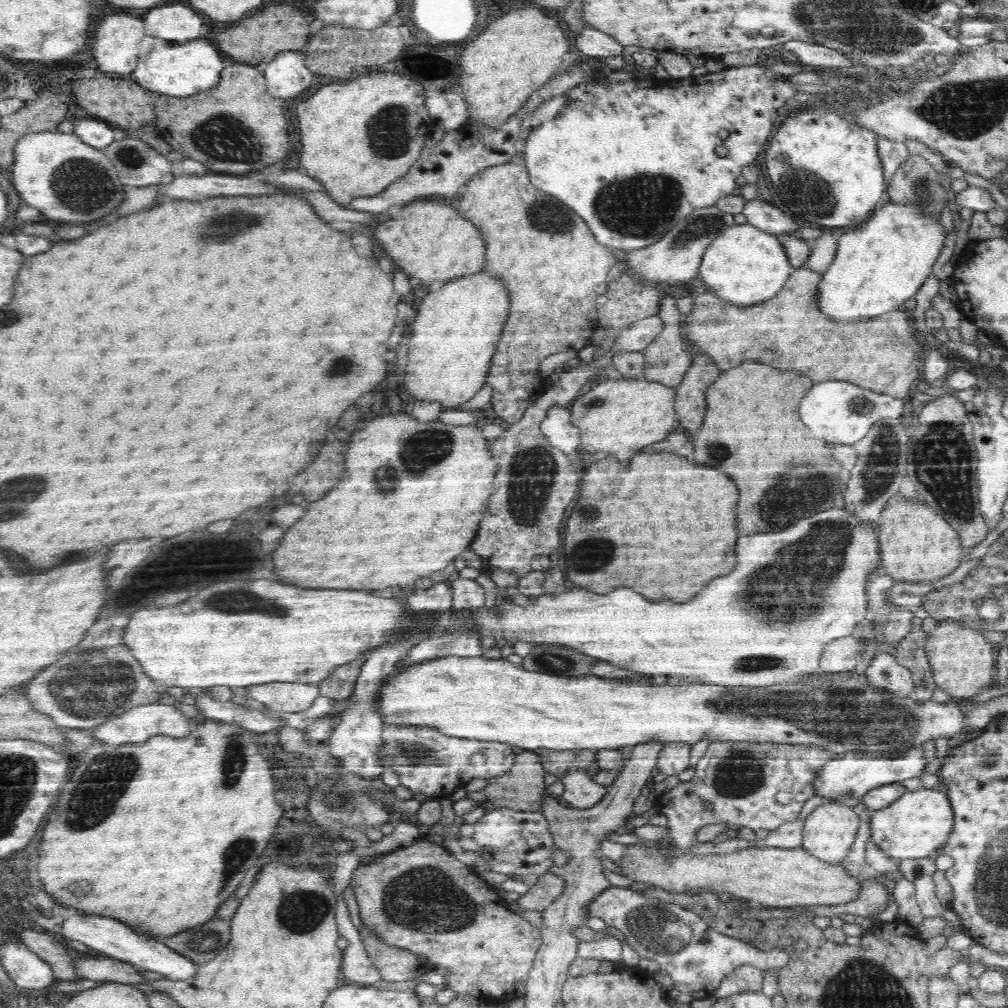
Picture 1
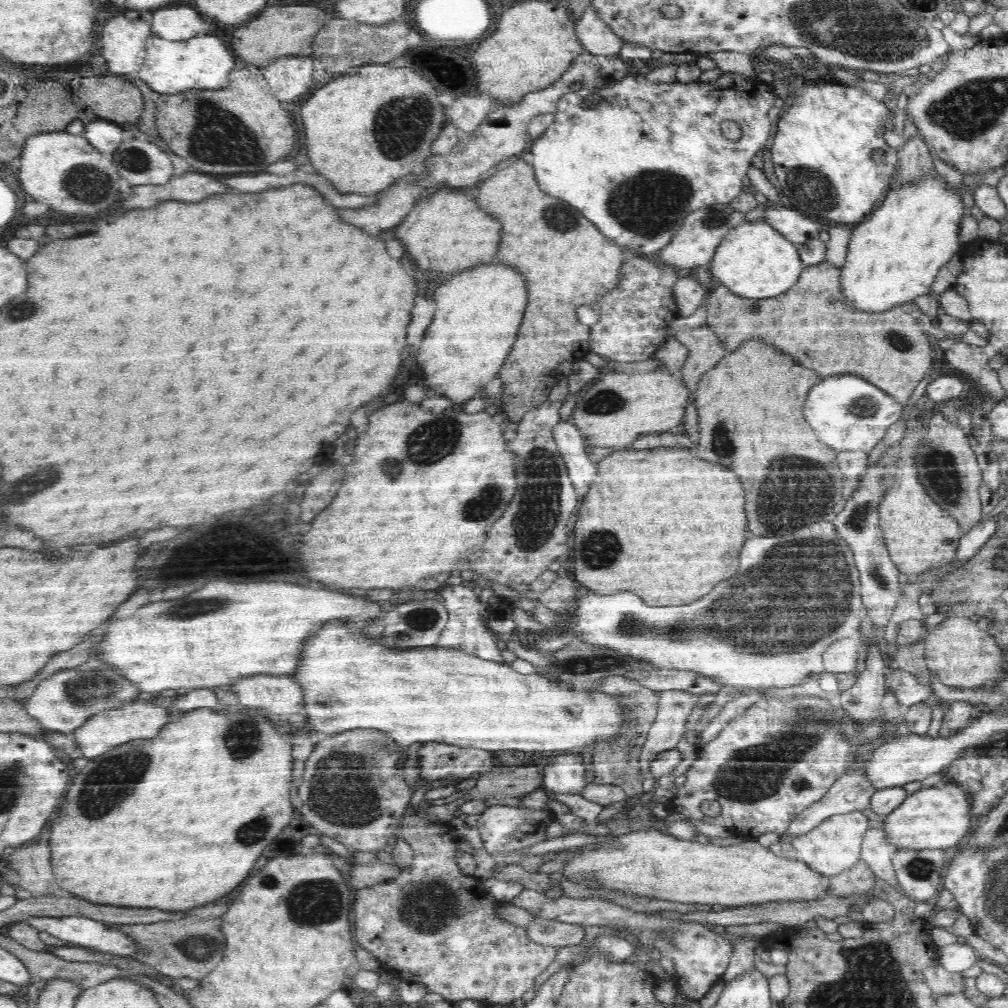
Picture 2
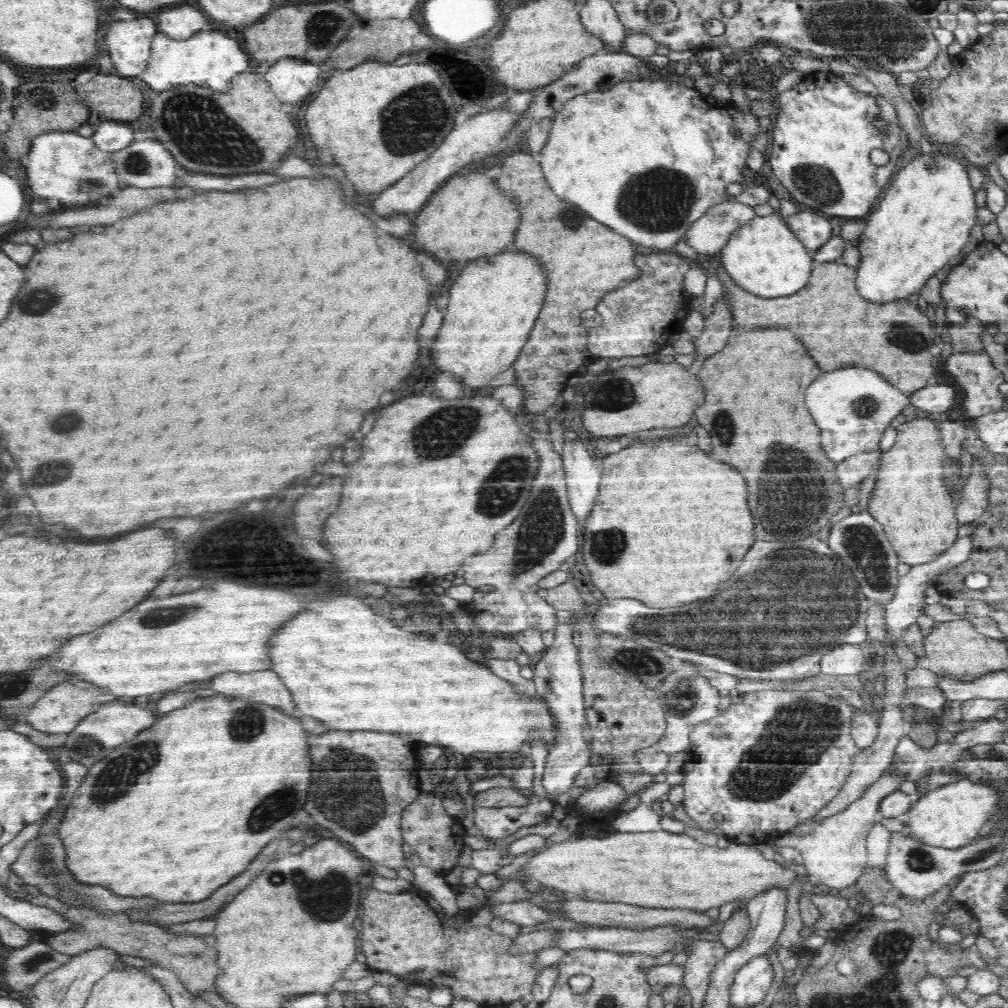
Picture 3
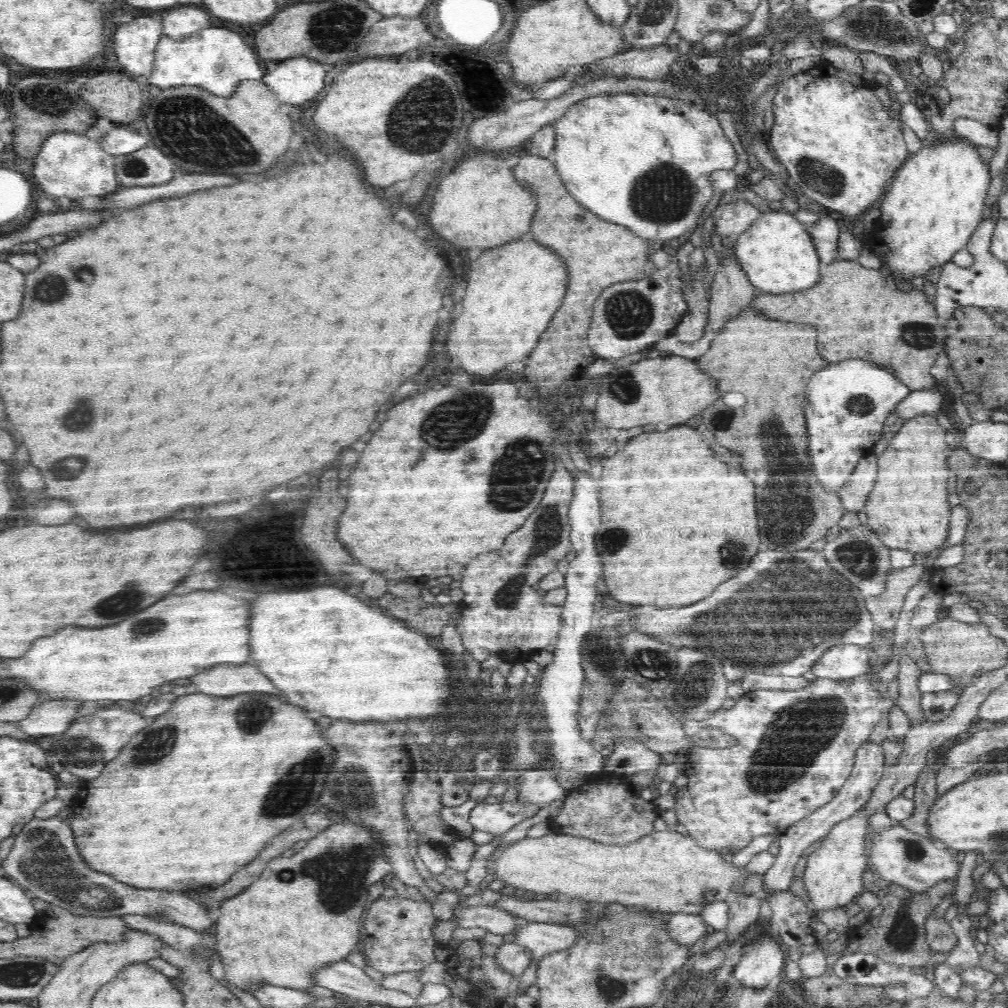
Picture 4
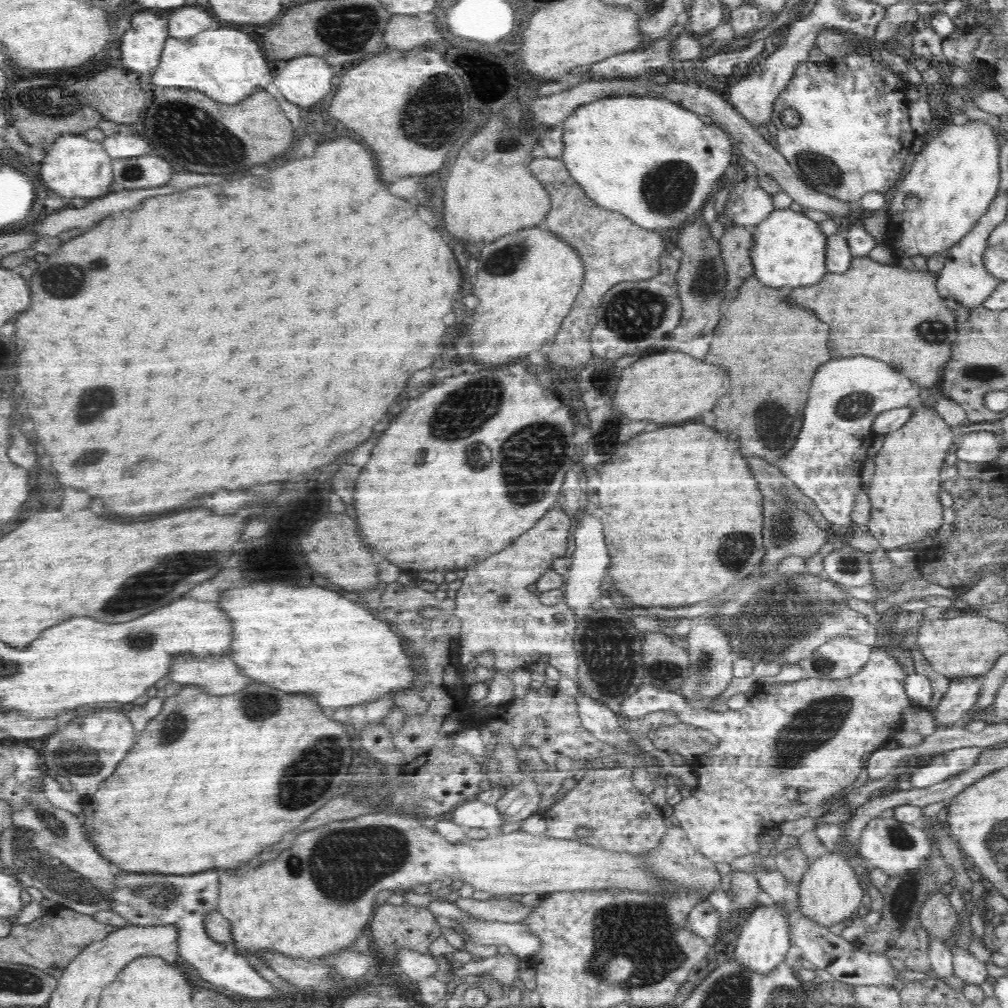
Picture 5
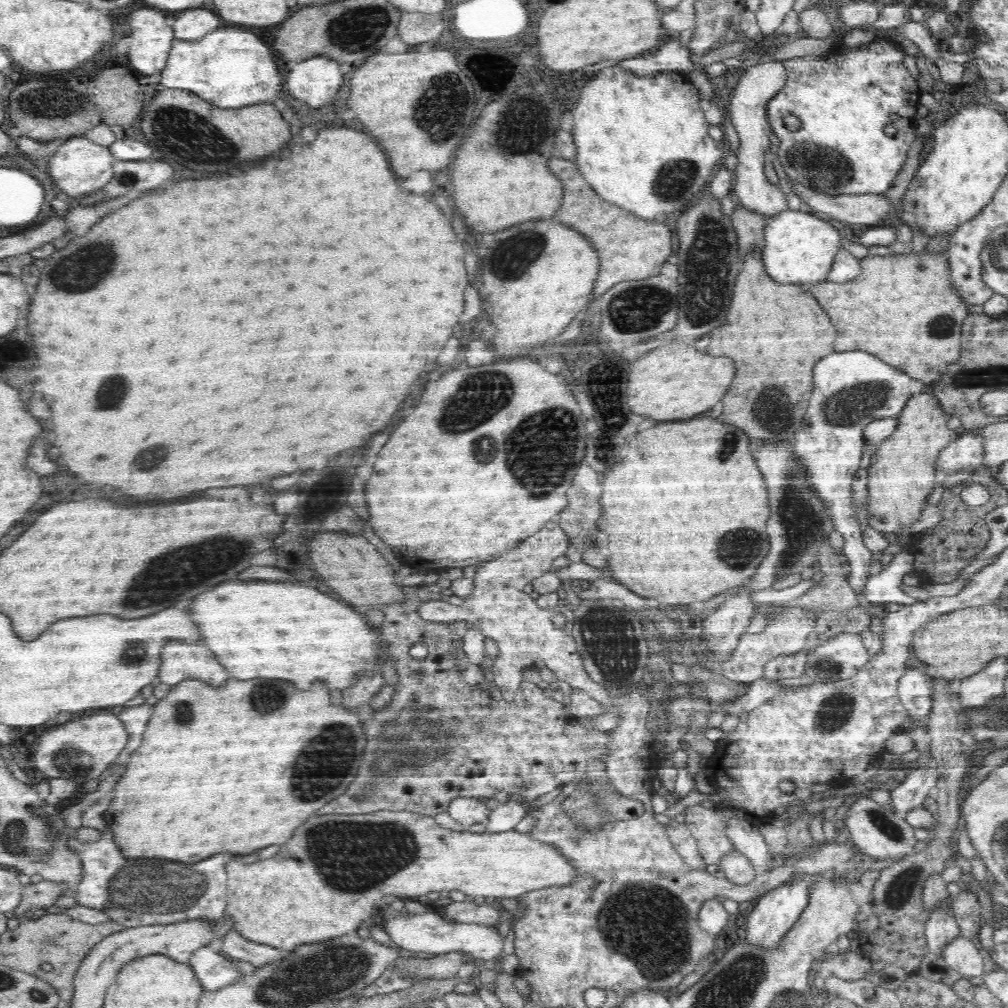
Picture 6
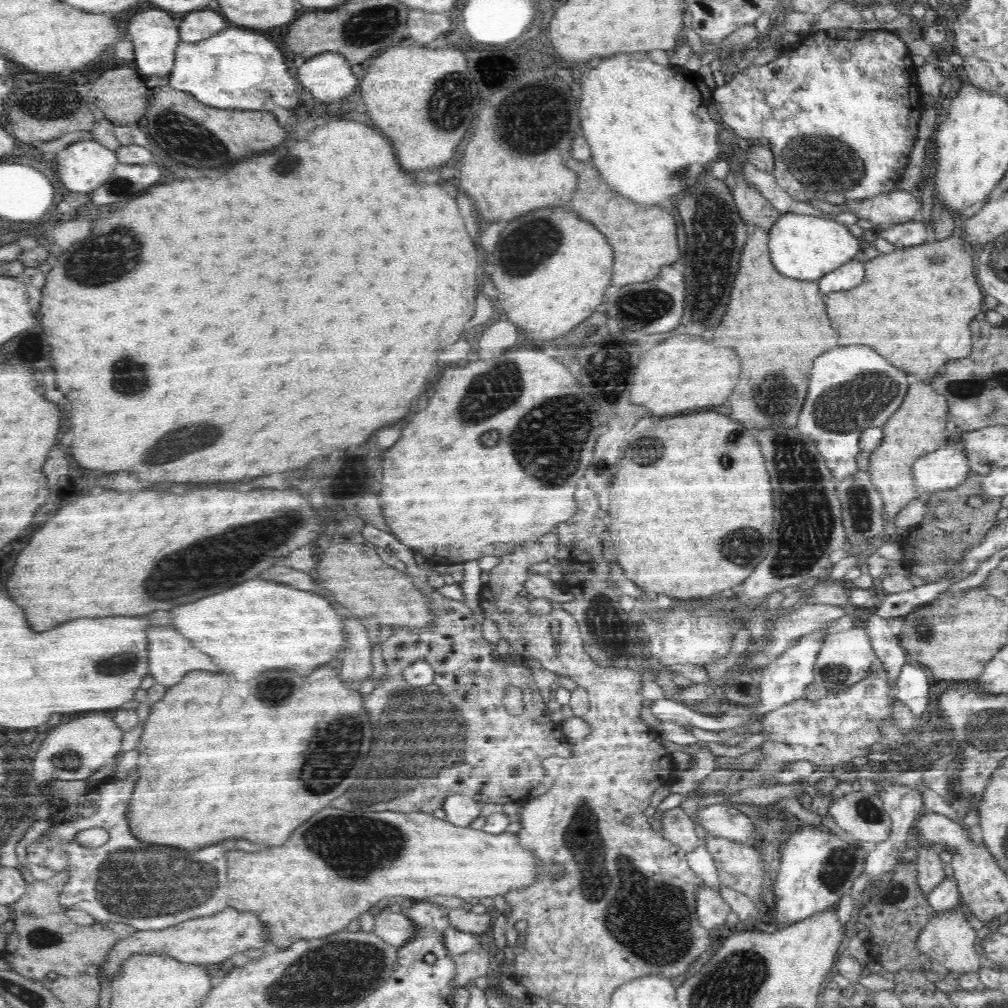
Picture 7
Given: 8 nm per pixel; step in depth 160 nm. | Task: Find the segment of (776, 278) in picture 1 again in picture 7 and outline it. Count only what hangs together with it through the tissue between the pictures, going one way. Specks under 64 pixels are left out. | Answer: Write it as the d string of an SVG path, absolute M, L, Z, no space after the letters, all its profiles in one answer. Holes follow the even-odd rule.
M783 214L770 228L768 238L772 264L789 279L817 281L846 262L861 258L862 253L859 238L854 237L848 227L813 215Z

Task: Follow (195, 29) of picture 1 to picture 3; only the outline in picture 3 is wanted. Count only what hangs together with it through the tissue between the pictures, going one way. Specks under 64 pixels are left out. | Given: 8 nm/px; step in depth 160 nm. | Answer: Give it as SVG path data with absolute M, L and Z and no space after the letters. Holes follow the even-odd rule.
M192 6L170 8L158 14L158 20L155 21L158 24L158 32L164 32L174 40L186 40L196 32L210 30L208 16Z

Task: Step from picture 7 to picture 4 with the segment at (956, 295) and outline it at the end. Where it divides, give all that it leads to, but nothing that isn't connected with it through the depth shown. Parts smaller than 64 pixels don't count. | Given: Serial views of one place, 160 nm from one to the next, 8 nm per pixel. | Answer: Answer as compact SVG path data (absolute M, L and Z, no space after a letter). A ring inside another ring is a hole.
M842 258L832 263L822 266L822 276L814 288L781 295L760 294L751 302L752 307L756 313L776 320L816 326L818 346L824 350L822 358L828 362L840 362L846 358L870 360L894 372L893 375L901 379L911 391L933 389L937 380L932 376L930 368L938 360L938 354L945 347L948 337L944 322L924 291L912 289L904 292L892 286L892 292L888 290L884 294L892 294L892 308L862 308L870 306L872 300L882 298L880 290L870 290L872 286L880 288L878 272ZM844 304L854 308L840 308Z

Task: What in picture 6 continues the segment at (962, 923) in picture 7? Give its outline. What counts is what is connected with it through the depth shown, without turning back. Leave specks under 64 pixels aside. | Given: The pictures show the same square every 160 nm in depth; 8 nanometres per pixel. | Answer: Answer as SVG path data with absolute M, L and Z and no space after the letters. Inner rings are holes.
M962 935L944 946L942 958L946 961L950 971L955 970L962 978L982 978L985 975L986 955L977 942Z

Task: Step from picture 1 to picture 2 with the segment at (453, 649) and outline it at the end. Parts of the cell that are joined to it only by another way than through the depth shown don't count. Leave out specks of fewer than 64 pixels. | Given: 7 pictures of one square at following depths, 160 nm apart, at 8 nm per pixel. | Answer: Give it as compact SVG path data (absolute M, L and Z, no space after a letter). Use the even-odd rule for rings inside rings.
M467 583L460 585L443 585L439 589L439 596L444 598L444 605L449 614L445 629L440 632L440 638L435 646L464 651L482 660L505 662L501 650L496 647L497 636L490 628L486 628L484 621L491 615L490 607L480 602L478 590Z

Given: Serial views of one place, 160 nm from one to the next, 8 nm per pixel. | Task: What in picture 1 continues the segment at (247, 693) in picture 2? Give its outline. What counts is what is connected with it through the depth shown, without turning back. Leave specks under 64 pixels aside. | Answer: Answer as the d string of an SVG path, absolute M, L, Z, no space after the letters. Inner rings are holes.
M318 683L288 684L258 684L246 688L248 696L266 704L272 711L282 713L297 713L306 710L320 696Z

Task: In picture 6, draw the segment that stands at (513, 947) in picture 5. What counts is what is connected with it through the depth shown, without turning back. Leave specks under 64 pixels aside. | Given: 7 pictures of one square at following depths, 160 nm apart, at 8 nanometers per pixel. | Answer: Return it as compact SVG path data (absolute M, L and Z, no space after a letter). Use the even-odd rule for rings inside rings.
M432 910L431 912L420 915L392 915L385 921L381 919L381 927L392 938L392 942L398 947L413 951L425 952L435 955L449 954L462 951L475 957L489 961L503 954L504 939L500 937L496 927L484 926L482 924L464 924L446 919L441 911Z

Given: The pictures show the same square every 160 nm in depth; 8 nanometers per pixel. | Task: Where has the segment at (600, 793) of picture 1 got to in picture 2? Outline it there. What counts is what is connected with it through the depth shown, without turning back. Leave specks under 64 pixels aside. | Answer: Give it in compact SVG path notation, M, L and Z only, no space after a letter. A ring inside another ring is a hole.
M571 750L542 760L543 787L551 795L558 792L576 795L586 788L586 768L578 751Z

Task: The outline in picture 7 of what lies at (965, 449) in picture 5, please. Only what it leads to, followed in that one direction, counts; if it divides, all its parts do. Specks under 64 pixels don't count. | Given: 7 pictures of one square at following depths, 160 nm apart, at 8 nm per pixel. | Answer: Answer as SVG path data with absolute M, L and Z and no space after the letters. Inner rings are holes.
M959 439L946 441L912 465L912 475L921 493L951 490L964 483L970 474L968 458Z

